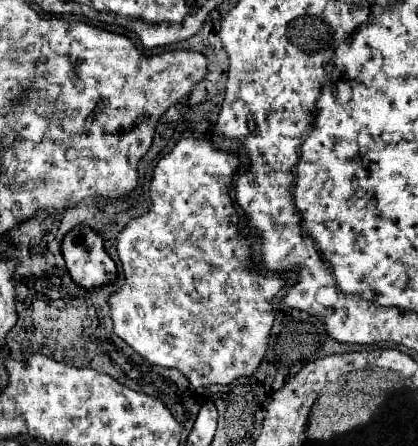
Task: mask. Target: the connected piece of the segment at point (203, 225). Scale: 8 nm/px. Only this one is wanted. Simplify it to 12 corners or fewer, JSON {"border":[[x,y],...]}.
{"border":[[187,128],[117,234],[113,332],[191,388],[265,360],[237,152]]}

